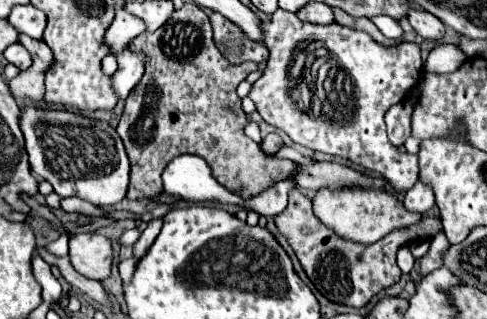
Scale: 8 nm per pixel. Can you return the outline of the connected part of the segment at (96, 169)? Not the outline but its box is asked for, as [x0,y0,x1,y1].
[20,109,130,205]

